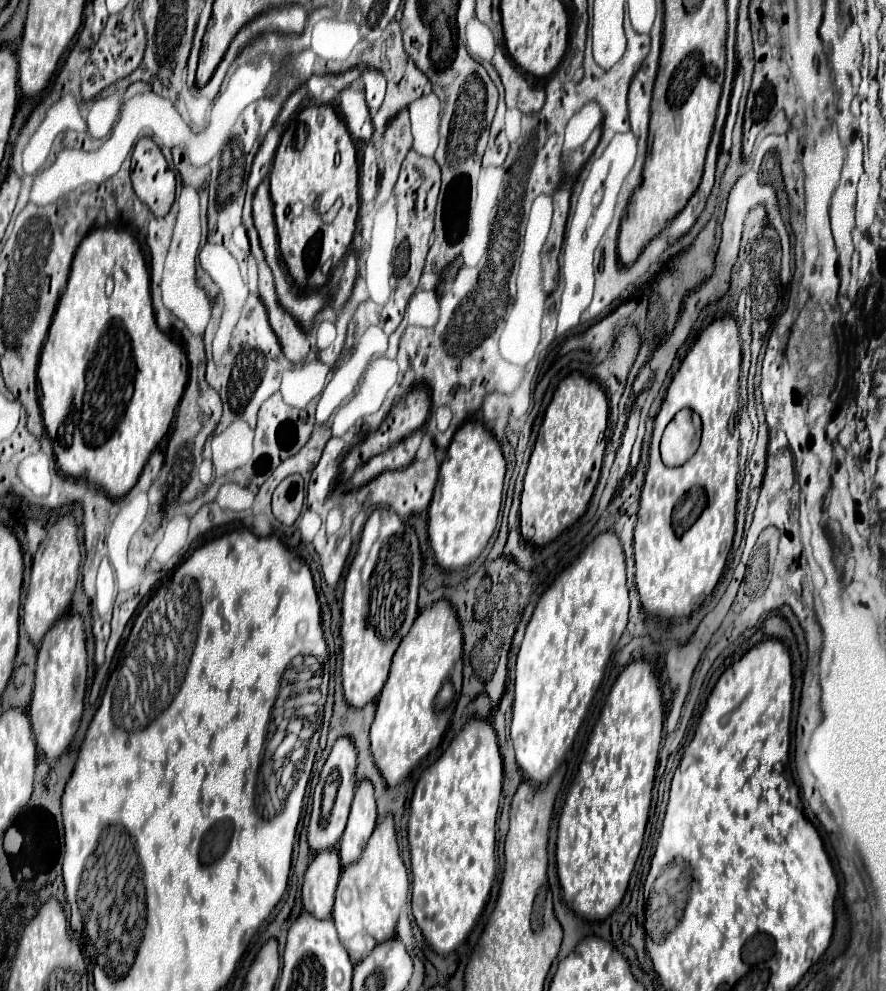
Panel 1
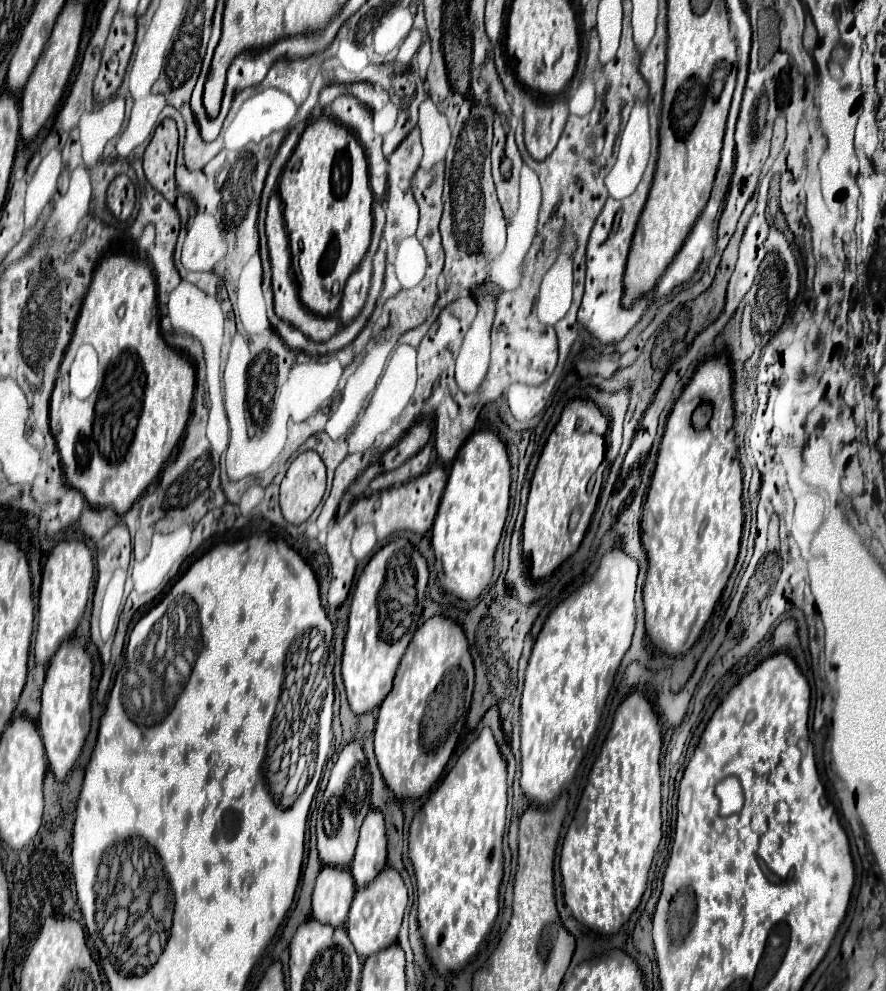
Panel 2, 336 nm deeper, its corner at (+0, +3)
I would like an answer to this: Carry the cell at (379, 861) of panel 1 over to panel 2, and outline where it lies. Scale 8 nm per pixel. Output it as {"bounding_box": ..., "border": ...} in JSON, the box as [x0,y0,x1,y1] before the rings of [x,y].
{"bounding_box":[345,866,407,958],"border":[[[385,866],[383,872],[379,872],[379,876],[369,886],[357,890],[345,928],[361,958],[367,958],[397,942],[405,908],[407,908],[407,888],[399,872],[391,866]]]}

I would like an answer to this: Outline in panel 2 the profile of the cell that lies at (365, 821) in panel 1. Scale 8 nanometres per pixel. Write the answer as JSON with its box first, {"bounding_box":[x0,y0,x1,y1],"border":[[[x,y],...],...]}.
{"bounding_box":[351,810,387,888],"border":[[[371,810],[361,826],[357,852],[351,864],[351,874],[359,888],[371,884],[387,864],[387,836],[385,822],[379,810]]]}

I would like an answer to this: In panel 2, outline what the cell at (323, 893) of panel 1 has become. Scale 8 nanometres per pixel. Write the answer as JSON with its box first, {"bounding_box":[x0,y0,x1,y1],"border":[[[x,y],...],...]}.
{"bounding_box":[313,866,355,928],"border":[[[323,866],[313,890],[313,918],[333,928],[343,926],[353,896],[355,880],[349,868]]]}

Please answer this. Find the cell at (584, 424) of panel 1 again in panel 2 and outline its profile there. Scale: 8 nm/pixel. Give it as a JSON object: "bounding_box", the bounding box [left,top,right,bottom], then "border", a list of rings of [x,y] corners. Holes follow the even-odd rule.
{"bounding_box":[523,400,607,580],"border":[[[573,400],[565,406],[559,424],[551,432],[541,452],[535,476],[531,480],[527,516],[523,524],[523,550],[531,560],[533,580],[551,576],[561,566],[561,562],[579,548],[587,532],[589,520],[597,506],[595,500],[599,498],[601,474],[605,468],[605,434],[607,418],[599,412],[599,408],[589,400]],[[575,508],[587,510],[589,516],[583,516],[583,522],[579,524],[579,542],[571,544],[569,518]]]}

